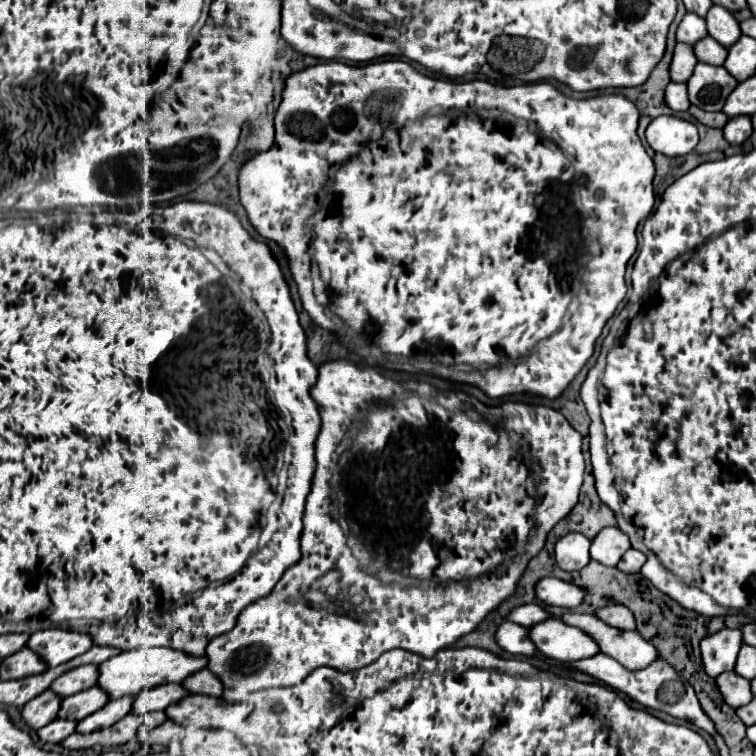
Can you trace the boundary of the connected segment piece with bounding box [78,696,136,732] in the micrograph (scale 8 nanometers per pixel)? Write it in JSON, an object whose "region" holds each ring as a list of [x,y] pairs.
{"region":[[[122,696],[118,700],[110,700],[104,708],[100,708],[100,712],[94,712],[92,716],[80,720],[78,732],[94,732],[94,730],[102,730],[102,728],[116,724],[118,720],[122,720],[132,710],[134,698],[136,696]]]}

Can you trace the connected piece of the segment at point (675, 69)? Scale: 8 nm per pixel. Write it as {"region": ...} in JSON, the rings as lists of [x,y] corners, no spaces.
{"region":[[[678,42],[676,50],[674,50],[674,58],[670,64],[670,78],[674,82],[686,82],[688,76],[692,76],[692,68],[696,66],[696,56],[692,46]]]}

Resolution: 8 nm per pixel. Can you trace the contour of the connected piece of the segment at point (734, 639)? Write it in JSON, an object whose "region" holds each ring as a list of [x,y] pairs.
{"region":[[[718,630],[716,634],[710,634],[702,640],[702,662],[708,676],[716,678],[722,672],[734,670],[738,650],[742,646],[742,632],[740,630]]]}

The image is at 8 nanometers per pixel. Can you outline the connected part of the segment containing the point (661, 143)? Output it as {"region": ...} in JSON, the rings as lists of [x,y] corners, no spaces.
{"region":[[[658,116],[646,128],[648,144],[666,156],[682,156],[698,144],[698,130],[692,122],[678,116]]]}

